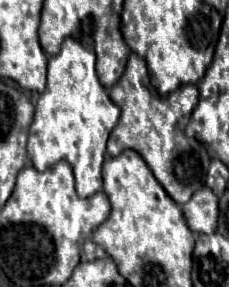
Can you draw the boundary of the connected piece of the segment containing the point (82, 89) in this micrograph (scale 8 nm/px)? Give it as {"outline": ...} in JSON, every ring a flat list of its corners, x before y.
{"outline":[[66,39,58,55,48,61,48,85,35,105,34,121,28,133,28,155,38,171,58,161,68,161,76,177,76,193,80,197,102,191,102,161,106,141,118,123,120,109,108,97,96,77,96,55,78,41]]}

